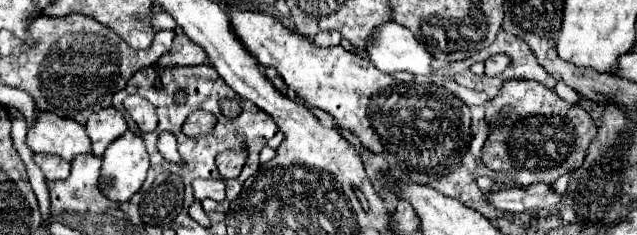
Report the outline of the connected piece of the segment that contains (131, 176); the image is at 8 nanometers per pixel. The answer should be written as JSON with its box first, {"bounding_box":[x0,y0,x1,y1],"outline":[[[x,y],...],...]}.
{"bounding_box":[98,130,148,202],"outline":[[[128,130],[102,156],[98,188],[112,202],[128,202],[144,184],[146,172],[148,154],[142,138]]]}

